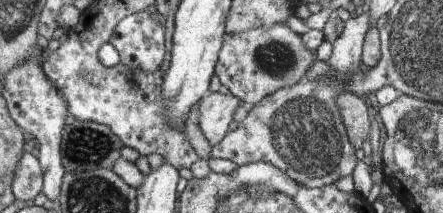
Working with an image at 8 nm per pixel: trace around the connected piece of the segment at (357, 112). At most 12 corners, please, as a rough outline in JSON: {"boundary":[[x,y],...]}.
{"boundary":[[344,90],[336,96],[350,144],[361,148],[370,132],[362,97]]}

